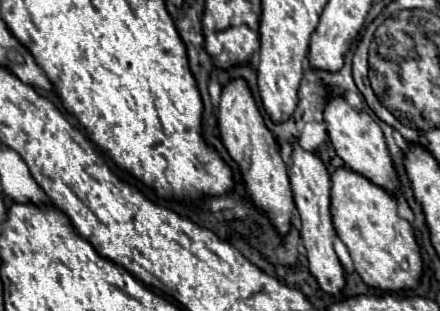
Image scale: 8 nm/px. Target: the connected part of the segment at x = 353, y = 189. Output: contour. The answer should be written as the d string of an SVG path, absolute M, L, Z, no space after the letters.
M337 168L331 174L331 216L337 236L347 244L365 284L381 290L417 286L423 270L419 246L411 224L397 214L397 200L385 188L349 168Z

